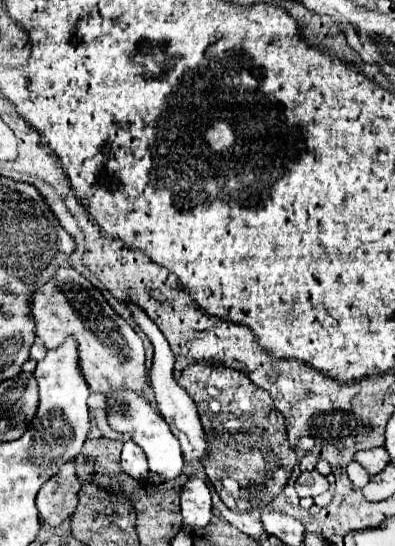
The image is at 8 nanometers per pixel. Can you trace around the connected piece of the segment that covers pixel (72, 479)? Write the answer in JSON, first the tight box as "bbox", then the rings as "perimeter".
{"bbox":[36,462,80,526],"perimeter":[[[74,462],[64,464],[64,468],[60,468],[60,472],[52,476],[36,496],[40,518],[50,526],[60,526],[68,520],[78,506],[80,486]]]}

